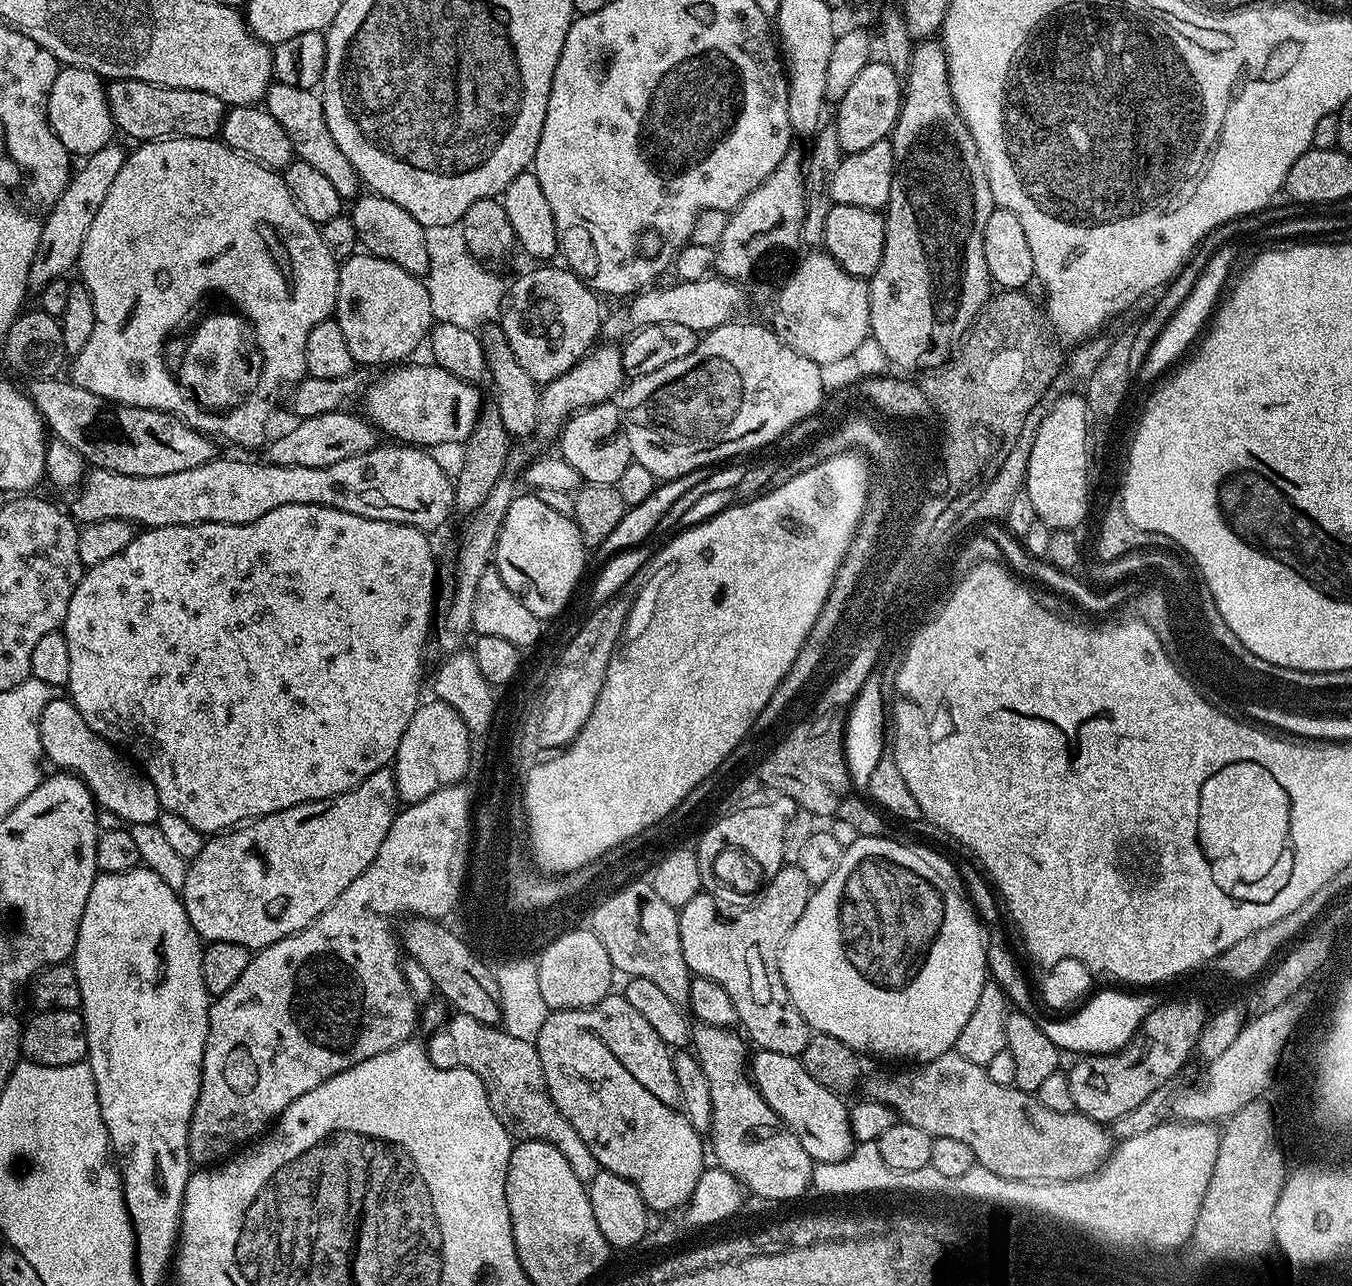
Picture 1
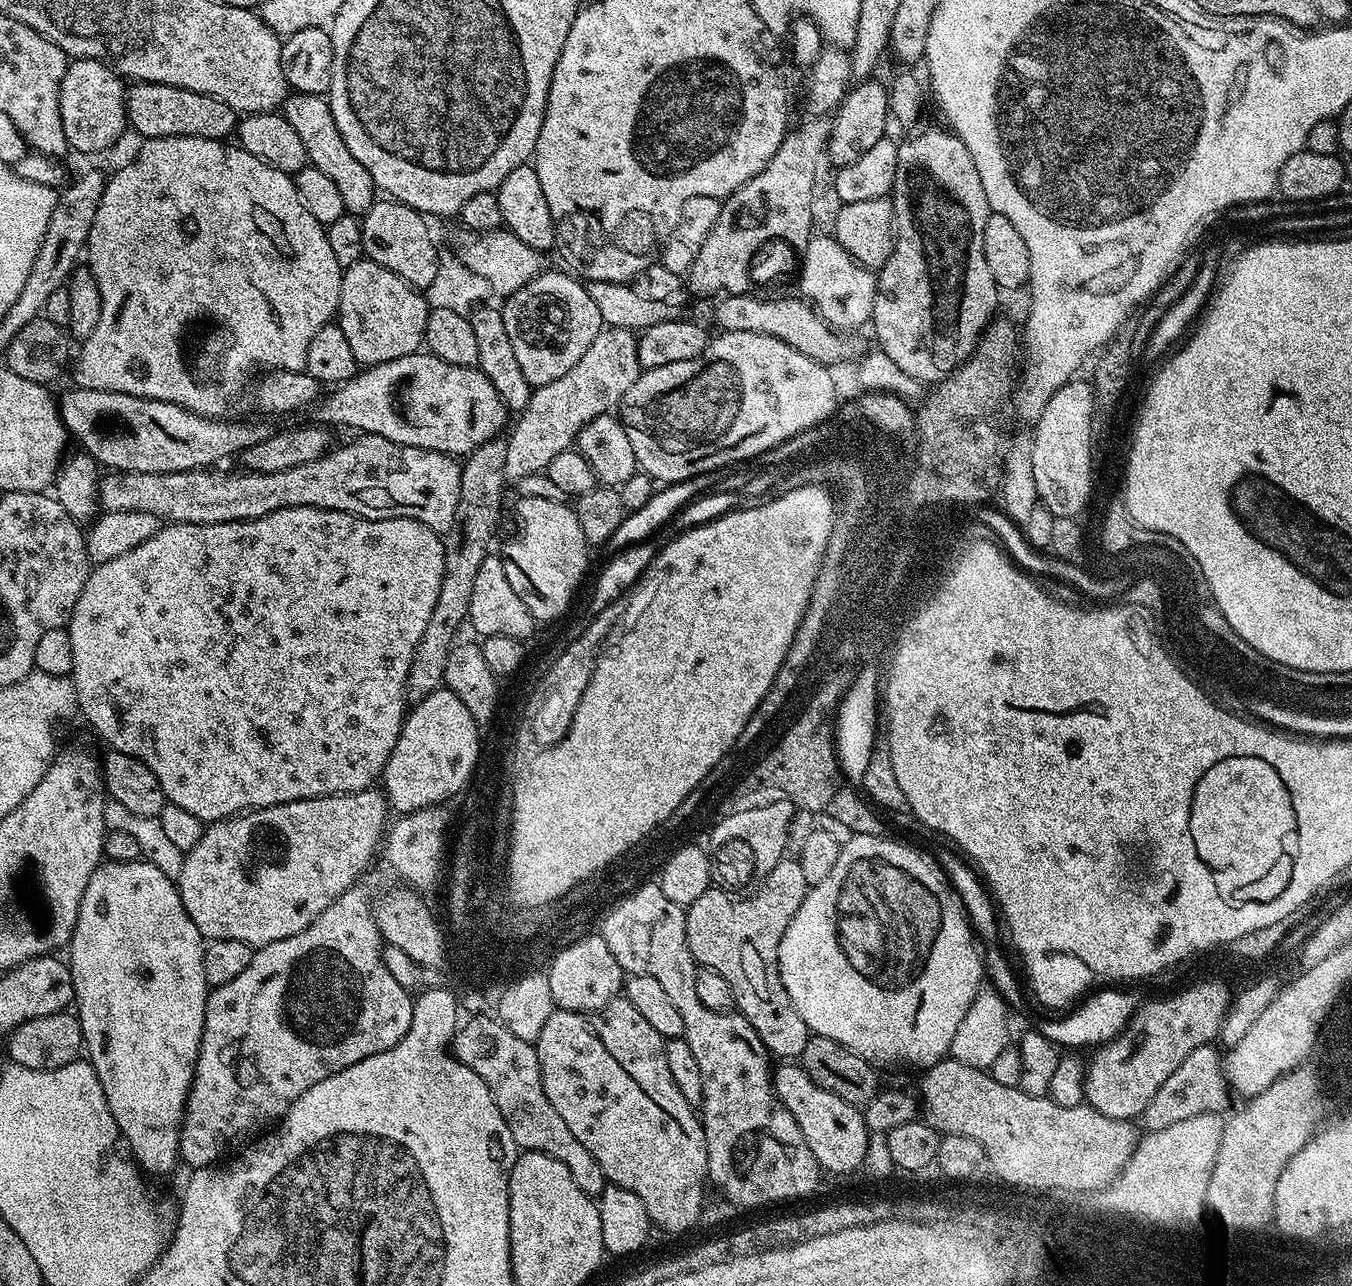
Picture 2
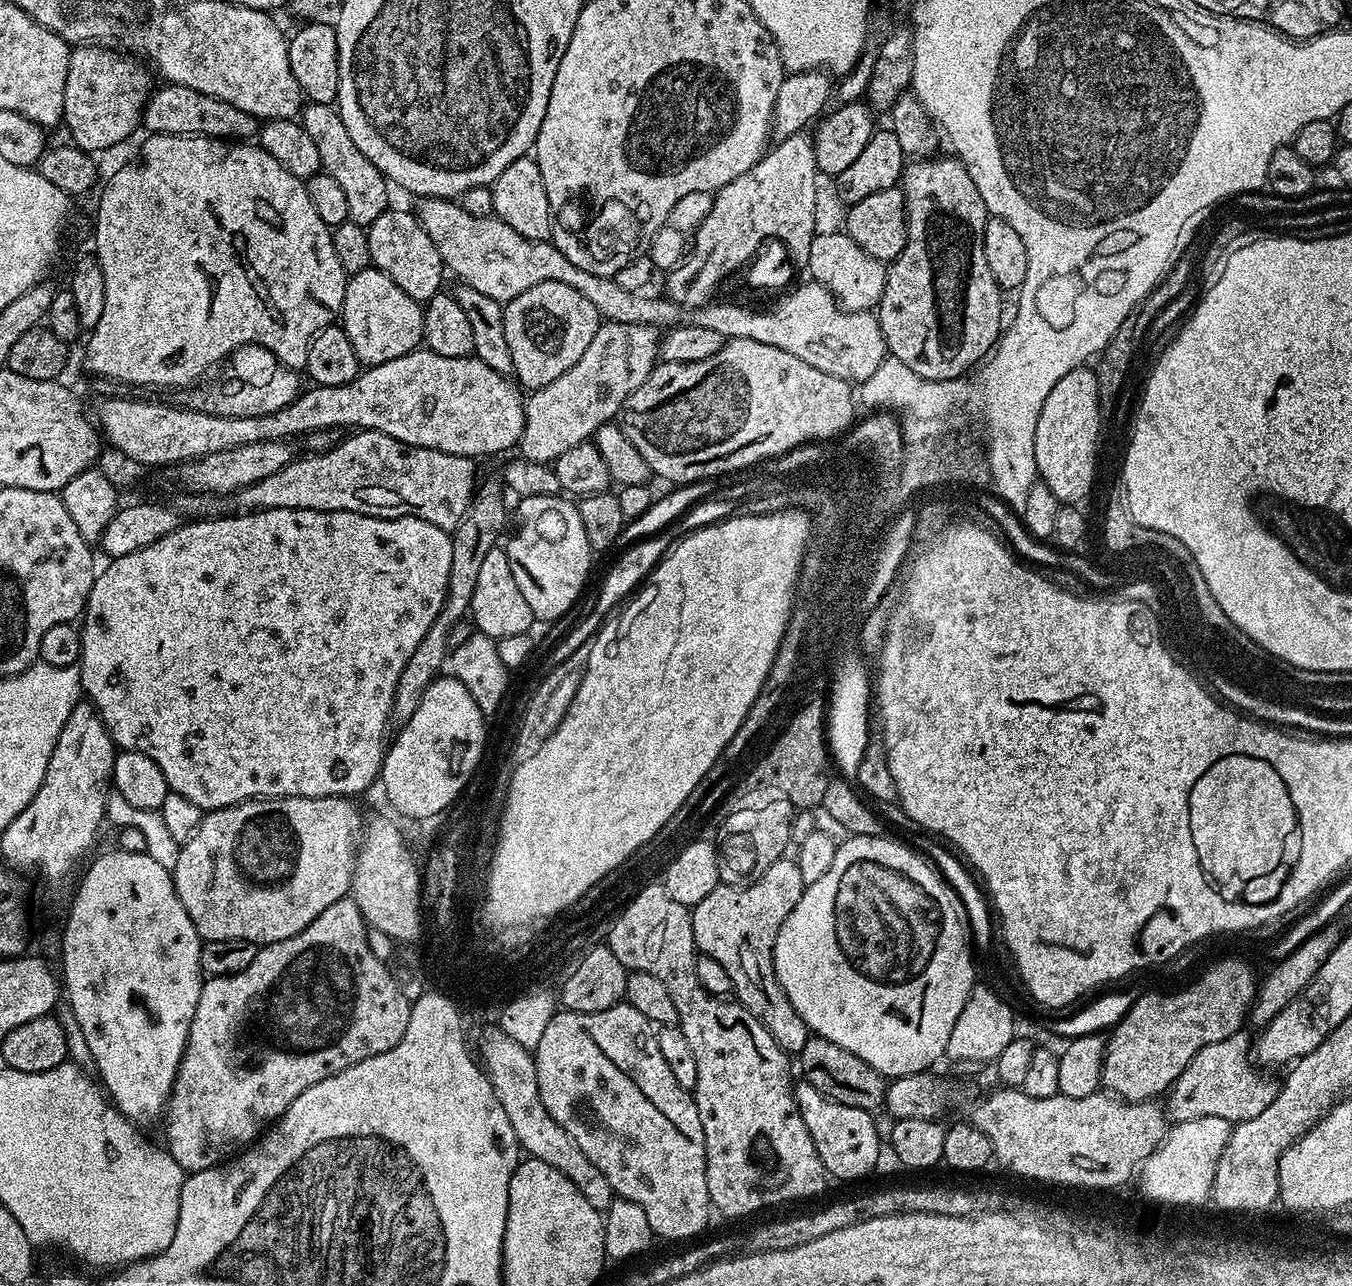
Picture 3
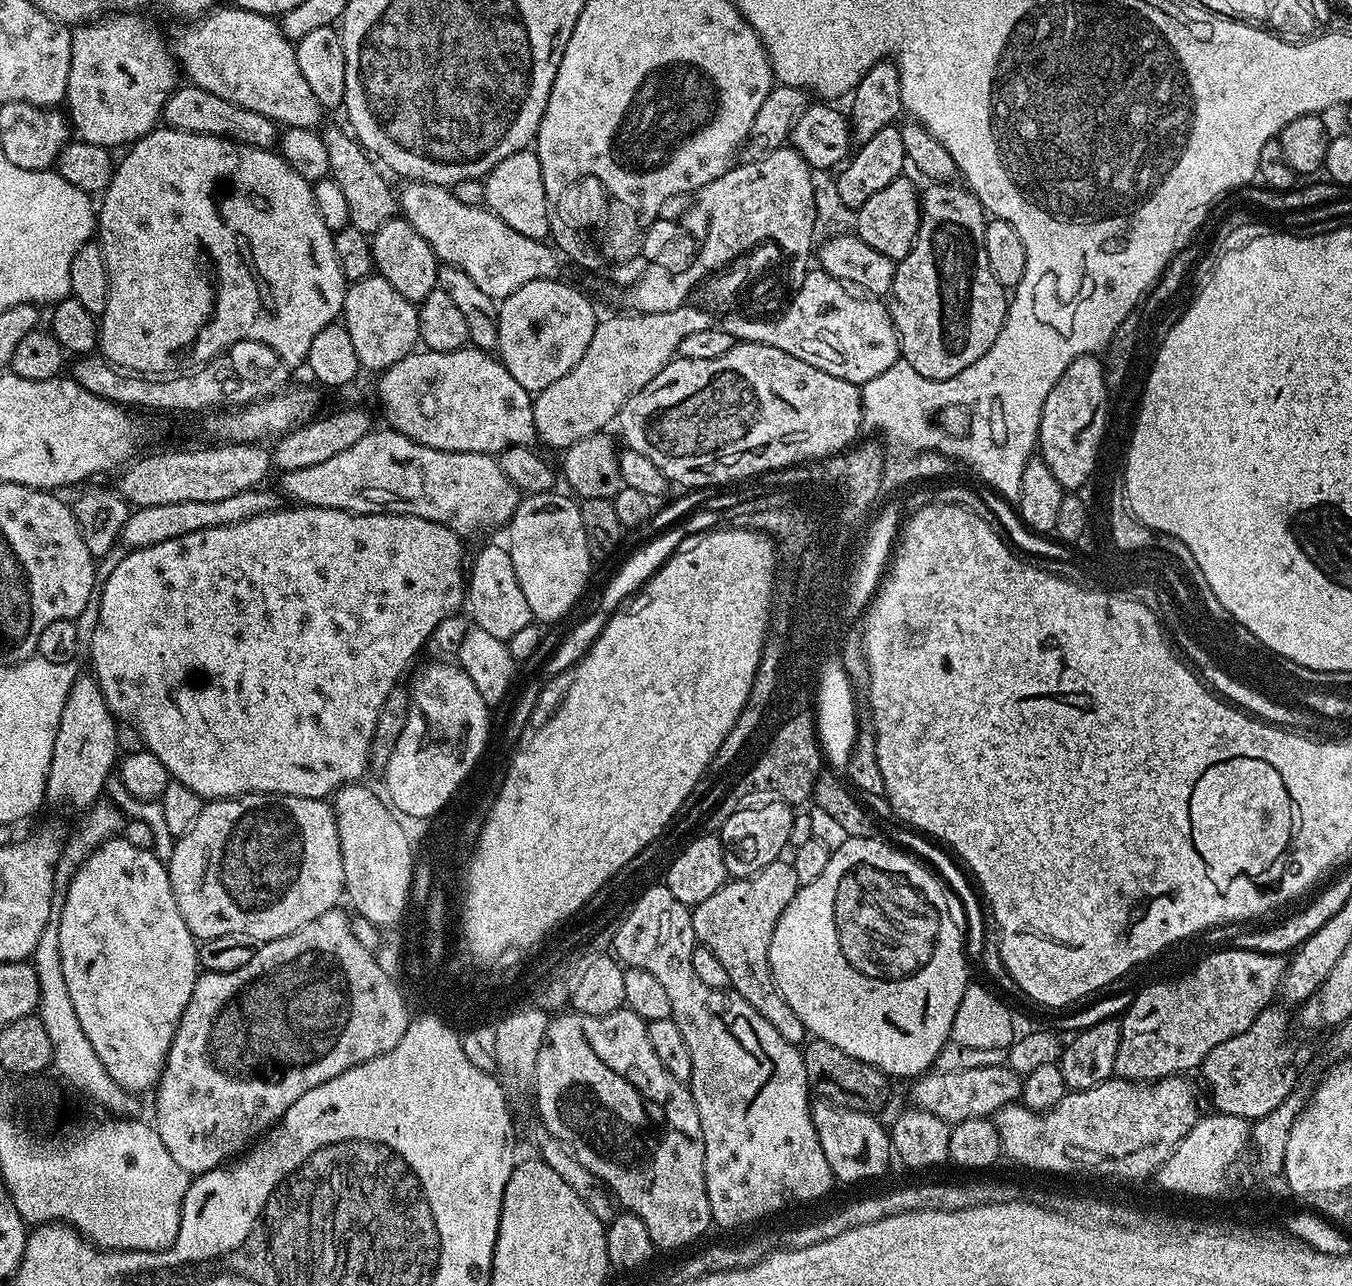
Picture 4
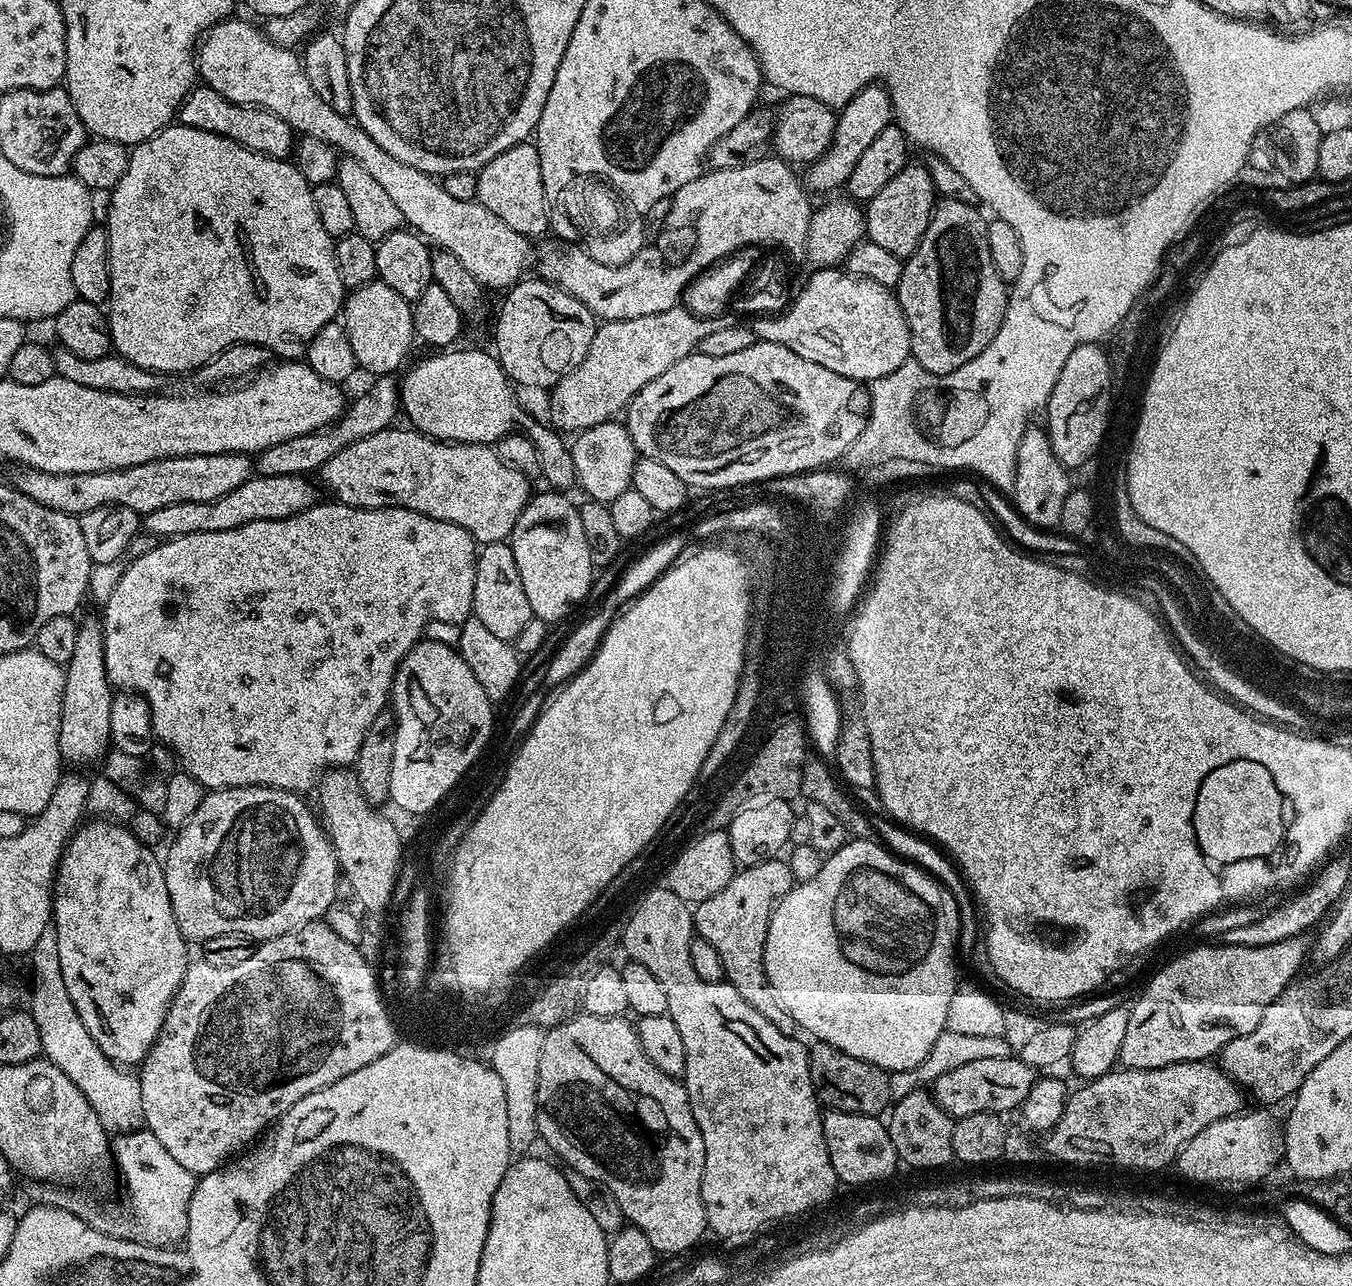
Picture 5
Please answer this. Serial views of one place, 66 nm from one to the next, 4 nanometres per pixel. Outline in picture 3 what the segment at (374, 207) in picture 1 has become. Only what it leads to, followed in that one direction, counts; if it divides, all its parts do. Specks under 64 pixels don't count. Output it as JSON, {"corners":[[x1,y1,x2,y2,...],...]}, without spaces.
{"corners":[[386,211,374,218,374,222,367,225,366,231,370,242,371,267,386,274,405,294,410,294,410,298,427,302,442,291,443,284,440,283,446,277,442,254,438,254,438,246,430,242,430,234,426,234,411,211]]}

